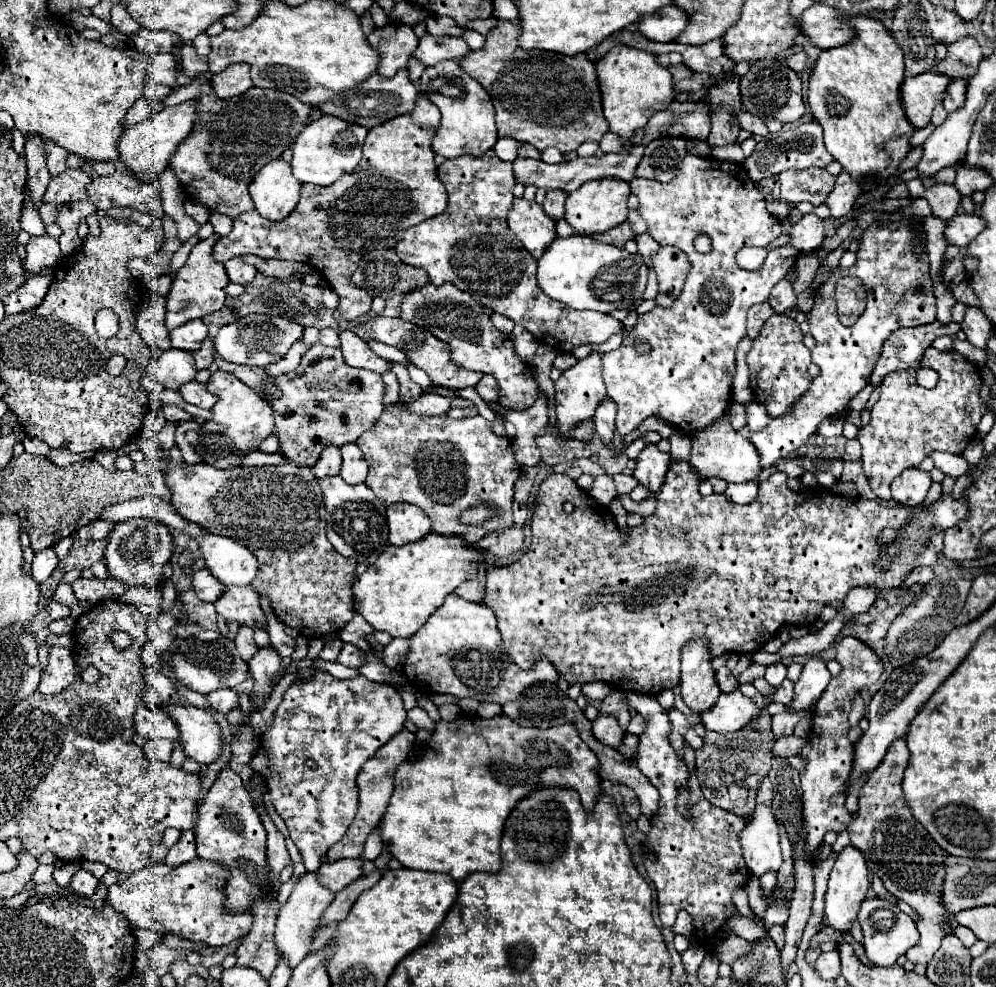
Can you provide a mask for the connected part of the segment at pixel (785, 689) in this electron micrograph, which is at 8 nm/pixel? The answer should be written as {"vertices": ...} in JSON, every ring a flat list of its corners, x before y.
{"vertices":[[785,680,773,694,773,702,781,702,781,704,789,704,793,700,793,682]]}

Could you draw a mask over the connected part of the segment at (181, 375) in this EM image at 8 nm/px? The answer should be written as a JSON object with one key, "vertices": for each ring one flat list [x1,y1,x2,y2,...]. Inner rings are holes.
{"vertices":[[177,348,165,350,149,366,149,376,173,392,179,392,181,384,195,380,195,374,197,368,195,368,193,354]]}

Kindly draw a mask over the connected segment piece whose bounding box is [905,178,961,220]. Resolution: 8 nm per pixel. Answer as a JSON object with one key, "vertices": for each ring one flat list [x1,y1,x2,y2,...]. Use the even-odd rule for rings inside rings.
{"vertices":[[918,178,905,183,910,189,911,196,924,197,929,200,935,216,947,220,947,218,951,218,951,216,957,214,957,206,961,202,961,194,955,188,955,184,939,182,939,184,931,186,931,188,925,188]]}

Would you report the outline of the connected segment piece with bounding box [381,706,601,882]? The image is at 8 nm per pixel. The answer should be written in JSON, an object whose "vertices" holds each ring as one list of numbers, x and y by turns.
{"vertices":[[421,706,409,710,409,720,417,728,433,728,433,736,429,750,419,762,405,762,397,770,395,790,381,822,383,840,389,844,391,854,405,868,451,874,451,878,457,882,473,872,497,872,501,868,499,840,503,838,503,826,513,808,539,786,577,790,587,812,591,812,597,804,601,794,599,760,581,740,573,722,553,728,523,728,507,716,495,716,491,720,479,720,479,716,461,716,453,722,441,720,439,724,431,724,431,718]]}

